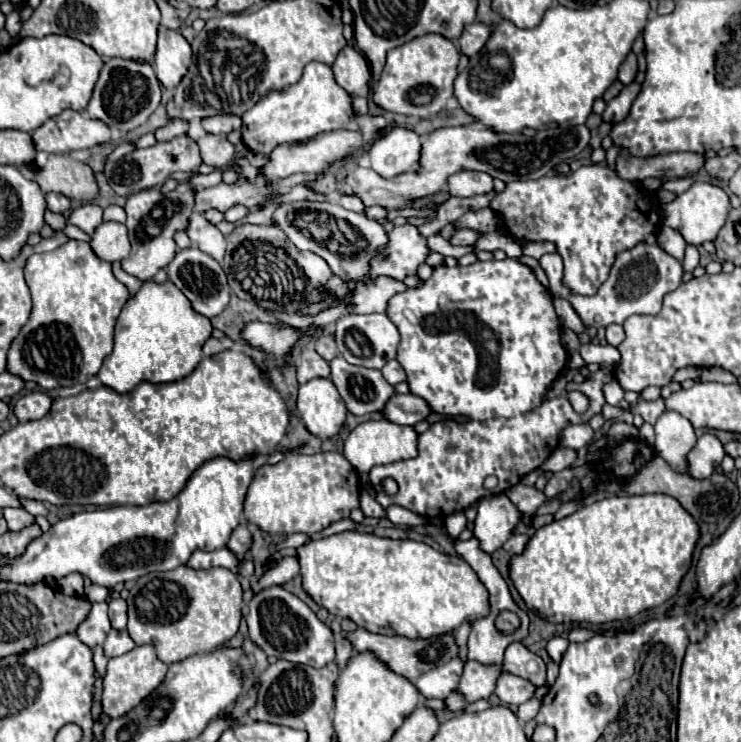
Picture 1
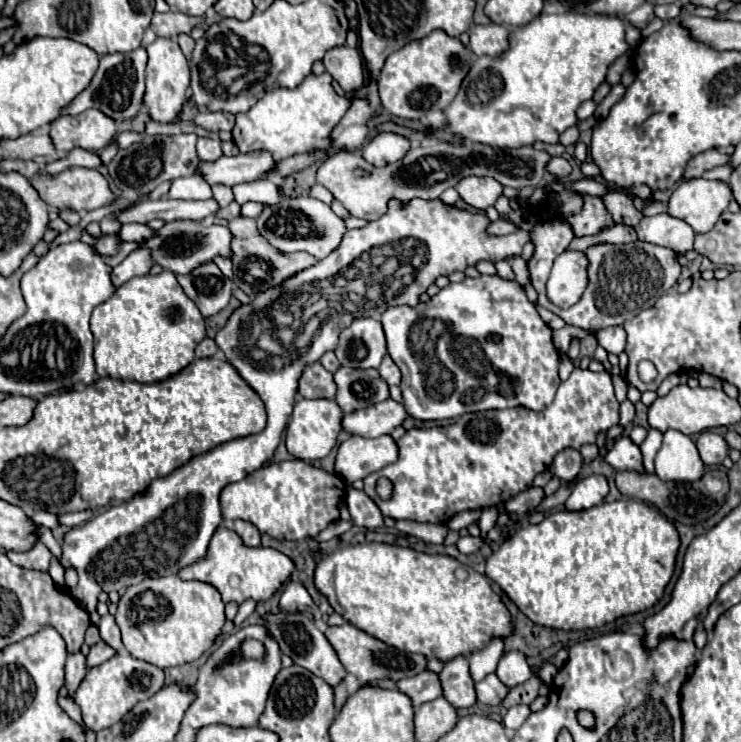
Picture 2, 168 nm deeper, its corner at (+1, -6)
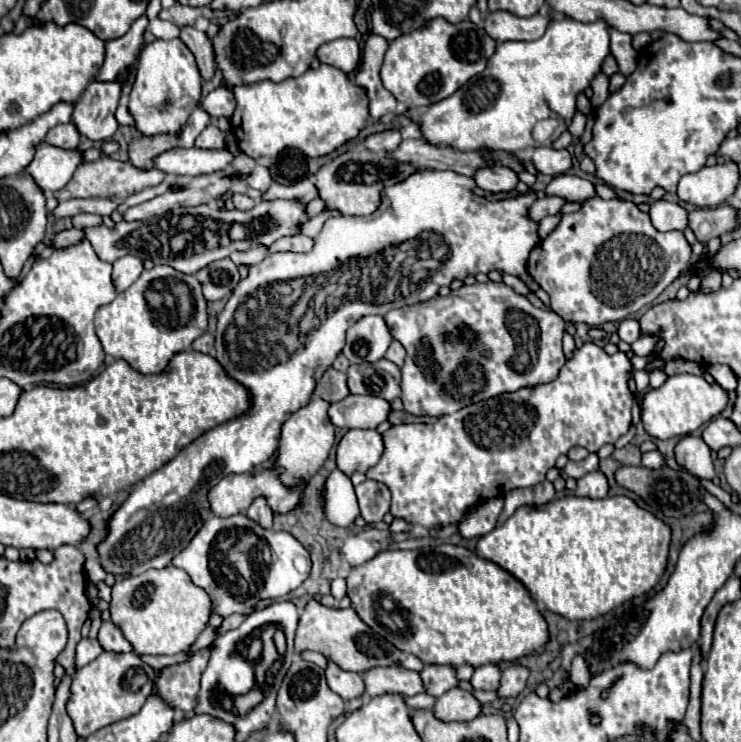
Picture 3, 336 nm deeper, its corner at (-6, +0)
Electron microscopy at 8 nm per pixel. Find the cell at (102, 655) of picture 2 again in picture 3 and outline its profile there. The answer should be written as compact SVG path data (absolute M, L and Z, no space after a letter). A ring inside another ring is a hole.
M81 639L77 645L77 667L83 667L87 663L91 663L95 657L99 657L103 653L101 645L97 645L97 639Z

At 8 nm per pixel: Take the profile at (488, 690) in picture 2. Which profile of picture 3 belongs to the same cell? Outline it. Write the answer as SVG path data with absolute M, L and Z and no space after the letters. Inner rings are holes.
M495 663L477 667L475 675L471 677L471 685L475 689L483 689L483 691L497 691L499 681L501 681L501 669Z

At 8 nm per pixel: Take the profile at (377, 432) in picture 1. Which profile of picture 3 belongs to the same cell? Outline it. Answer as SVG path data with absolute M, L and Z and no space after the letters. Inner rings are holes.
M351 429L337 445L337 469L341 469L347 477L355 471L367 473L385 451L383 435L371 429Z

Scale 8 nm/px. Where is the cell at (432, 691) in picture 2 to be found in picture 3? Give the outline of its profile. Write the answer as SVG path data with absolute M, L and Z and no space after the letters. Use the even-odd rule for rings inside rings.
M399 665L393 667L377 667L363 675L367 695L383 695L383 693L401 693L405 697L413 697L425 693L425 685L417 671L407 671Z

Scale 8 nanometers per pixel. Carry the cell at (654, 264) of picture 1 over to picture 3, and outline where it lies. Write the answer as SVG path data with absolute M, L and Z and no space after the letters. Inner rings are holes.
M593 197L585 201L585 205L579 211L561 217L555 231L549 233L547 239L539 241L539 245L531 251L527 269L543 291L547 291L547 279L557 279L557 283L549 287L547 295L551 297L551 309L563 321L601 327L609 321L623 321L629 315L637 313L641 307L653 303L661 295L661 291L683 273L689 259L691 245L687 243L681 231L657 231L651 225L649 215L639 211L639 207L631 201L605 201L601 197Z

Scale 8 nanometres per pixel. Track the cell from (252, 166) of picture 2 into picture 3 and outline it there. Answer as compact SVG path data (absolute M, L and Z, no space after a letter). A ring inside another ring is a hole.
M173 149L155 159L155 167L167 175L203 175L227 169L239 151L219 149Z

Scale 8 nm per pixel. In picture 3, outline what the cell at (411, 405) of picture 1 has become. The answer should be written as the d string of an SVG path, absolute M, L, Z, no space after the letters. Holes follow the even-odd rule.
M347 395L329 407L331 423L343 429L377 429L389 419L389 413L389 401L373 395Z

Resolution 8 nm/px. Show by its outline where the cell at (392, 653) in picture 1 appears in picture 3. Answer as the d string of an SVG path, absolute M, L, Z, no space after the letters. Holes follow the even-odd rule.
M309 601L299 617L295 651L301 653L305 649L319 651L325 657L333 659L345 671L355 671L355 673L365 673L365 669L375 669L375 667L385 667L385 665L397 665L403 659L403 651L399 651L385 637L379 637L377 633L373 633L373 629L365 625L351 607L329 609L317 601Z

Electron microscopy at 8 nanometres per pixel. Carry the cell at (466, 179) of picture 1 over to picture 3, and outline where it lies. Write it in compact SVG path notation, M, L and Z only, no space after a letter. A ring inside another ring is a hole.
M489 167L481 169L481 173L473 175L473 181L479 189L487 193L509 193L517 187L519 179L509 167Z

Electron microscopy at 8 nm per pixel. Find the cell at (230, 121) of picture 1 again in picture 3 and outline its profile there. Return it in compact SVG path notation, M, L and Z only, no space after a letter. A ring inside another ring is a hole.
M217 87L215 91L211 91L203 101L201 107L205 109L205 113L209 113L211 117L231 117L235 111L235 97L229 89L225 87Z

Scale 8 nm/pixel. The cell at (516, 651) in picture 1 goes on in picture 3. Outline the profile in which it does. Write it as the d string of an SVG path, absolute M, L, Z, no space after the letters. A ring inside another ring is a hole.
M519 663L509 665L503 671L499 695L501 697L515 697L515 687L517 689L523 689L523 685L527 683L527 677L529 677L529 669L525 665L519 665Z

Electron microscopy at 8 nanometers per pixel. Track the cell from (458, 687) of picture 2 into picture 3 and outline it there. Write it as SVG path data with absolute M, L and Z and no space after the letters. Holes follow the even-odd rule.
M427 665L419 675L423 679L427 693L433 697L439 697L445 691L459 685L457 675L455 675L455 667L451 667L451 665Z

